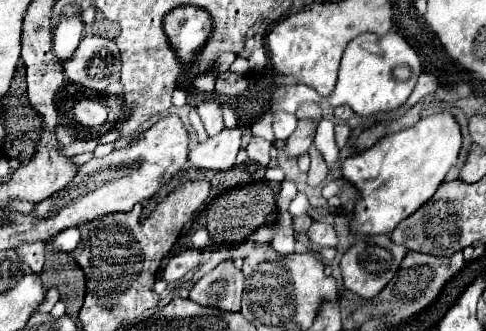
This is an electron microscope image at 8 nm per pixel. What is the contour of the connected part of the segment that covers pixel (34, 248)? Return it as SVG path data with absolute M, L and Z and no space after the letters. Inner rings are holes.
M33 242L33 244L19 246L19 248L17 248L17 256L19 256L25 264L29 264L35 274L40 275L45 261L45 243Z

